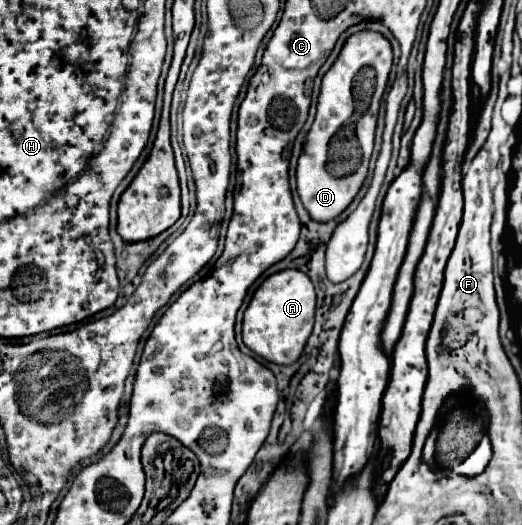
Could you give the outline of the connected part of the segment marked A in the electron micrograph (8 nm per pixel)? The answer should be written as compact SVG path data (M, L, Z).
M282 270L268 276L252 296L244 312L242 340L244 344L274 364L296 362L306 346L306 340L314 326L316 294L310 278L300 270Z

